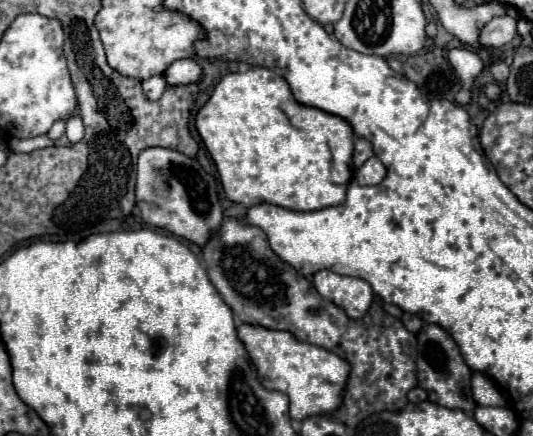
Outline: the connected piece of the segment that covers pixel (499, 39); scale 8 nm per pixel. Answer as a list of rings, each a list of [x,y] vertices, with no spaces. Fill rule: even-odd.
[[[498,16],[492,18],[482,30],[480,30],[480,46],[486,48],[500,48],[508,42],[512,42],[512,38],[516,36],[516,18],[512,16]]]

